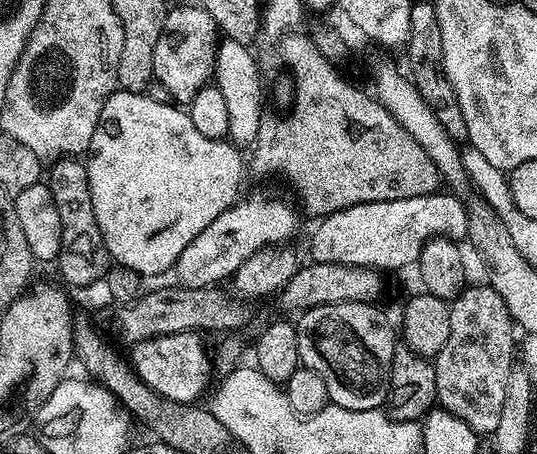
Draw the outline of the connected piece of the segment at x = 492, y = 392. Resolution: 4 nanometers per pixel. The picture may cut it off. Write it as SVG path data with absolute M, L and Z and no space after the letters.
M489 284L468 285L450 303L450 337L434 357L438 405L471 426L479 436L492 435L499 426L507 381L515 366L516 327L503 298Z

